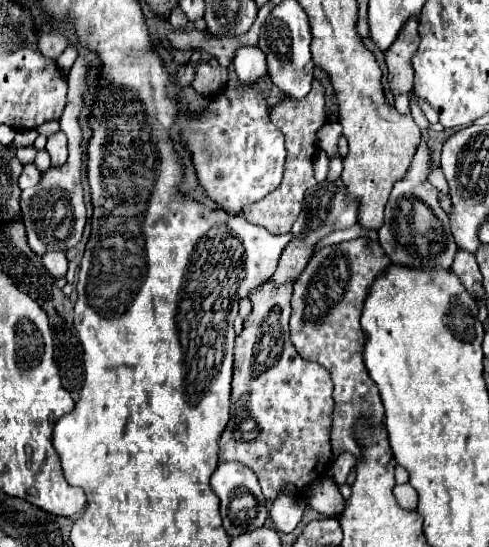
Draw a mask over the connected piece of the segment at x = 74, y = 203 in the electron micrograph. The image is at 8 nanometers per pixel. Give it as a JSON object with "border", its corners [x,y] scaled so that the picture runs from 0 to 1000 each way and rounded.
{"border":[[[160,104],[139,133],[139,188],[135,188],[131,207],[123,214],[123,236],[139,250],[139,294],[127,305],[98,309],[86,324],[86,338],[78,338],[78,346],[49,346],[45,360],[41,360],[45,404],[53,415],[53,430],[57,430],[57,448],[78,470],[90,470],[90,463],[98,463],[106,455],[119,455],[119,459],[151,455],[164,444],[168,426],[172,426],[176,378],[172,378],[172,349],[164,338],[168,243],[164,243],[155,218],[160,218],[164,196],[168,196],[168,166],[172,166],[176,130],[180,130],[180,115]]]}

